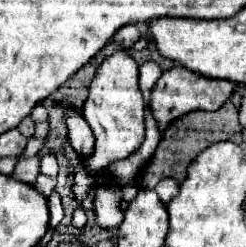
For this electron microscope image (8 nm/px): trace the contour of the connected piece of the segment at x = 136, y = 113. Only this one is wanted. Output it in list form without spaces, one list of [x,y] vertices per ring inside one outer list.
[[[148,34],[143,35],[130,50],[120,50],[104,58],[88,86],[88,98],[84,102],[82,116],[90,124],[96,138],[94,154],[86,160],[86,170],[90,174],[130,156],[144,140],[144,100],[138,88],[138,64],[132,53],[148,48],[150,40]]]

